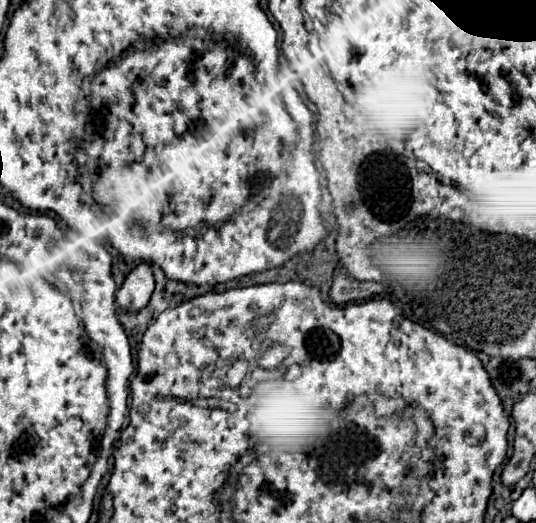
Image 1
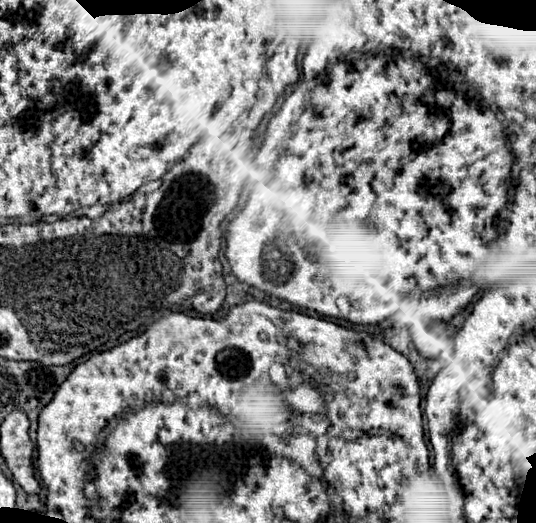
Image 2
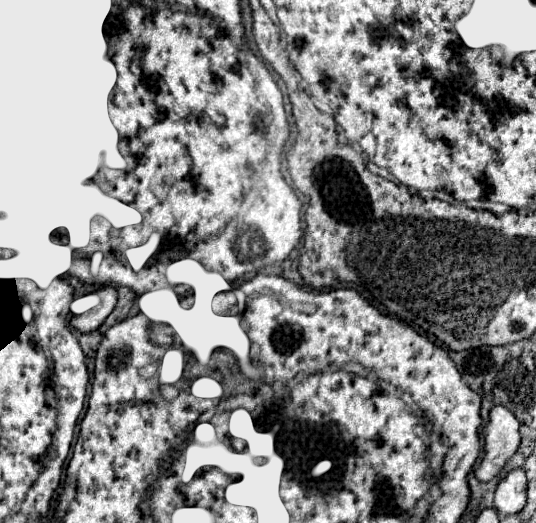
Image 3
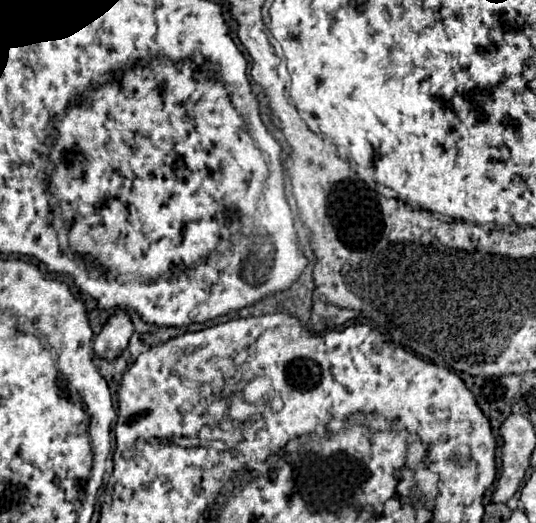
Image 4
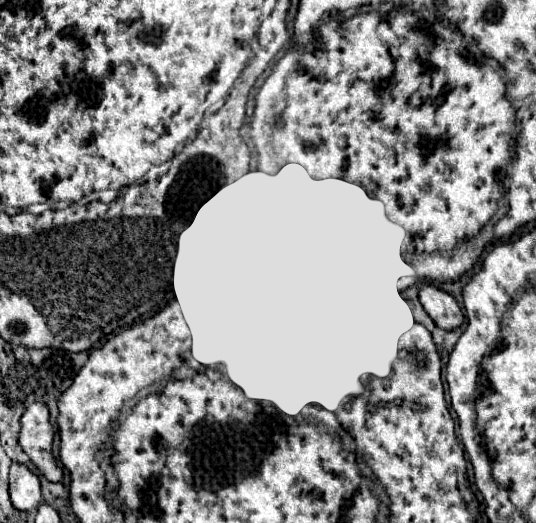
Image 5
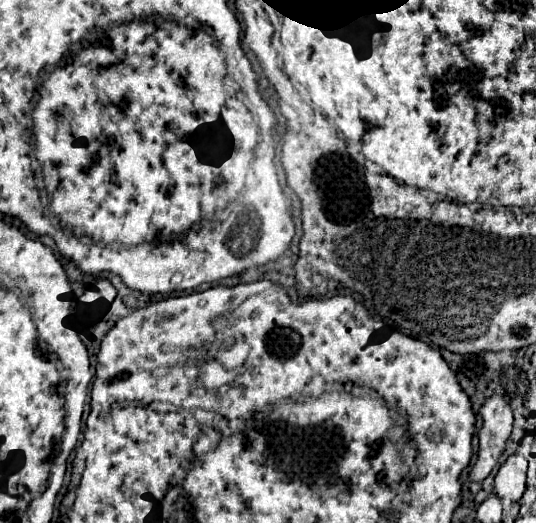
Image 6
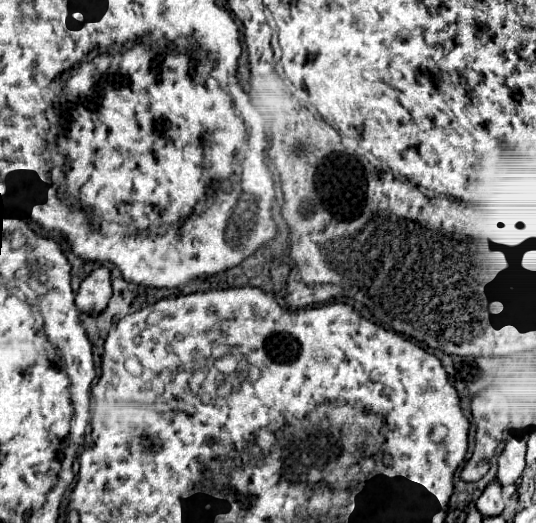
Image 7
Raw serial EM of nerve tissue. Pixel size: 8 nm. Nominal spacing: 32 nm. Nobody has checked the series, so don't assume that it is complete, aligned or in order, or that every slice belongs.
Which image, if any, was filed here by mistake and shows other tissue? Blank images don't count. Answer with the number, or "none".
none

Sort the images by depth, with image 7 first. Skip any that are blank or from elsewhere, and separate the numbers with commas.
7, 1, 4, 6, 2, 5, 3

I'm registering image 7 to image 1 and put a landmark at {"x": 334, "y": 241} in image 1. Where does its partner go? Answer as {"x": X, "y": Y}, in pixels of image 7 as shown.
{"x": 292, "y": 243}

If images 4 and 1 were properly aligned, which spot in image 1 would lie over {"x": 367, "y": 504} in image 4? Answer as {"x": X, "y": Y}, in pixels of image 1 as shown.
{"x": 378, "y": 476}

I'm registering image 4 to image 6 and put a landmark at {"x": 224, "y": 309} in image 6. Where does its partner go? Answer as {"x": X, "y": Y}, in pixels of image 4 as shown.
{"x": 243, "y": 341}

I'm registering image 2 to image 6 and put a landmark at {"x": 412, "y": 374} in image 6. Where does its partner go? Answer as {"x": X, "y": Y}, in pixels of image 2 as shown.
{"x": 103, "y": 389}

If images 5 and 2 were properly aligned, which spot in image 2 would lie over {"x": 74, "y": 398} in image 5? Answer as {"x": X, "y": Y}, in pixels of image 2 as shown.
{"x": 53, "y": 411}

